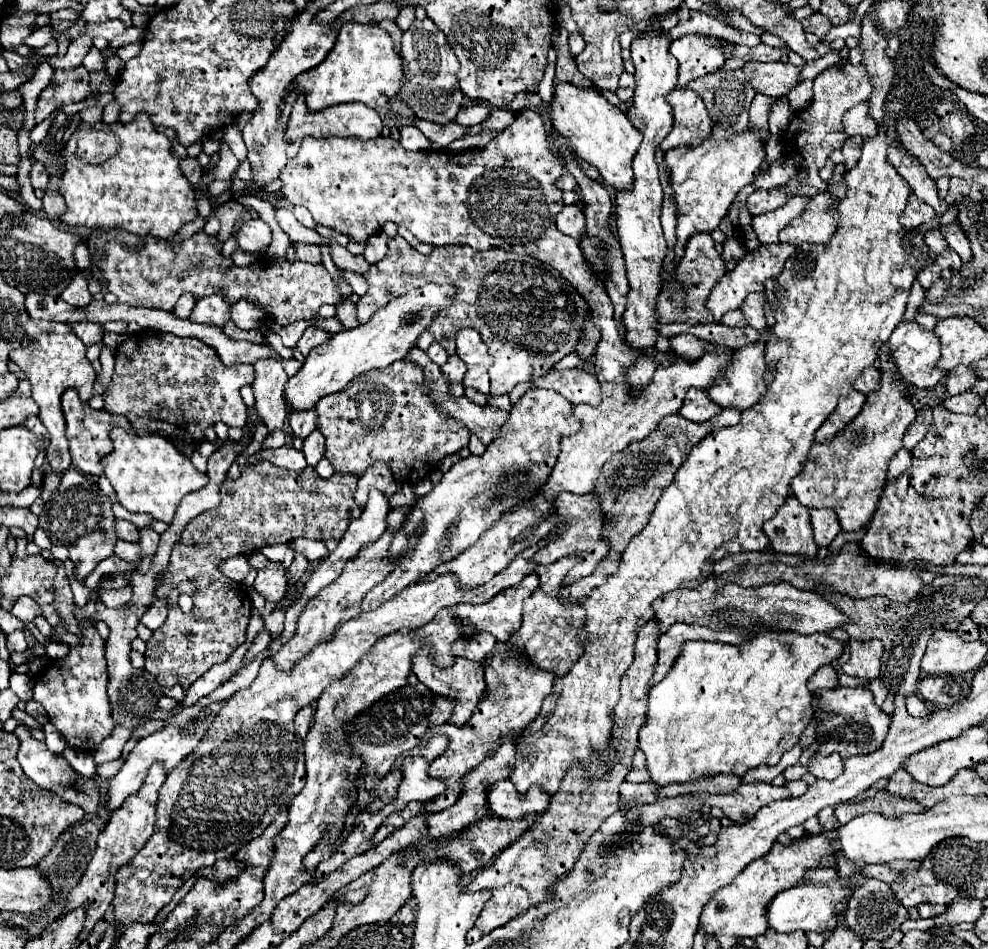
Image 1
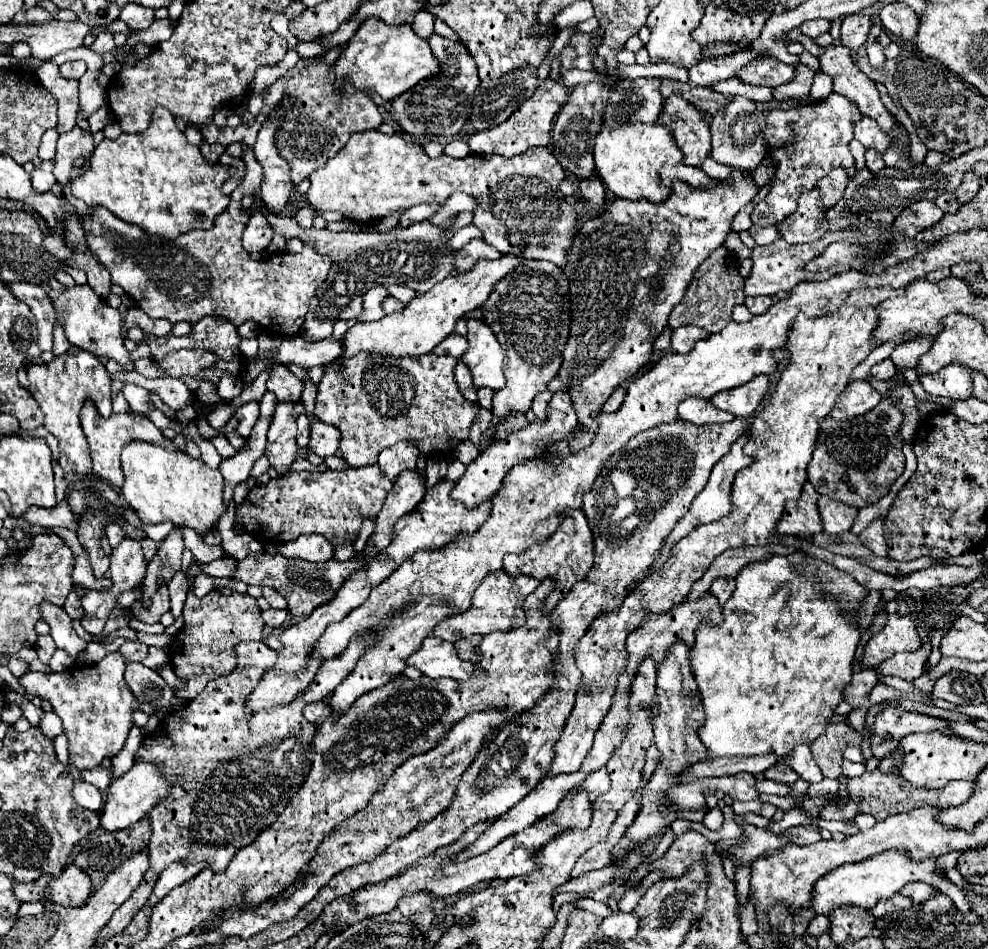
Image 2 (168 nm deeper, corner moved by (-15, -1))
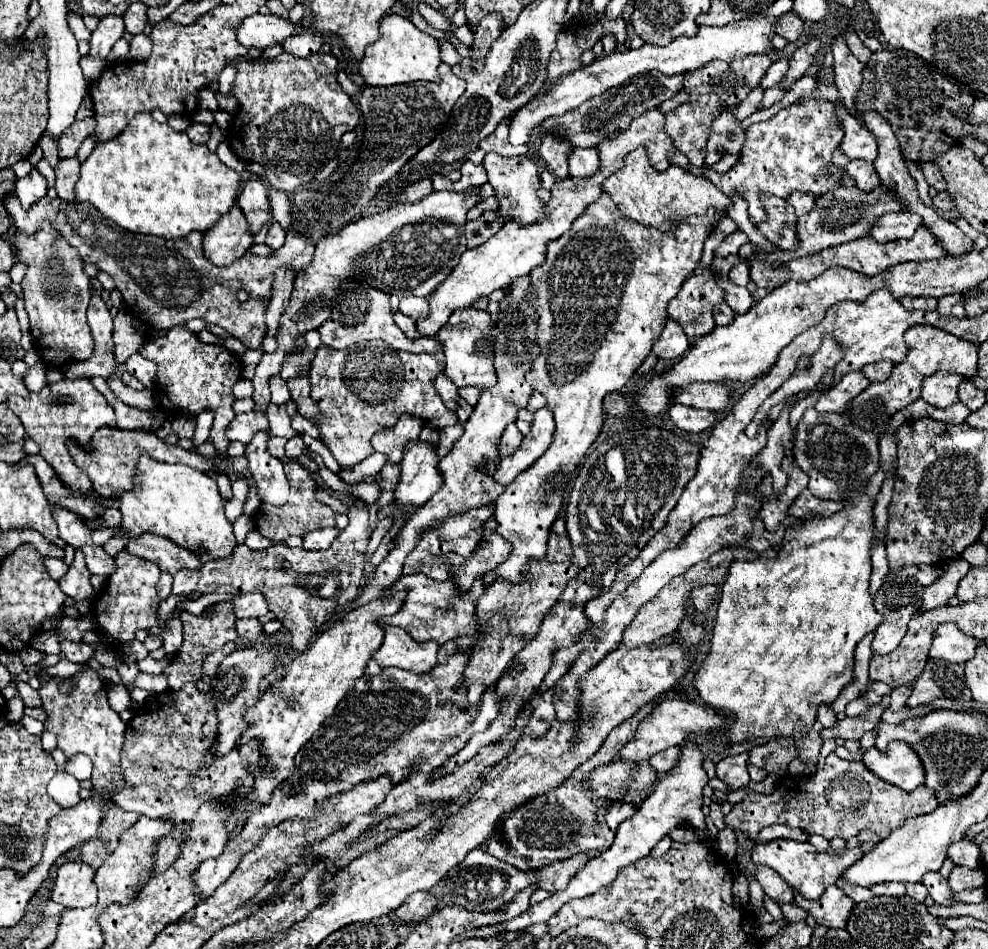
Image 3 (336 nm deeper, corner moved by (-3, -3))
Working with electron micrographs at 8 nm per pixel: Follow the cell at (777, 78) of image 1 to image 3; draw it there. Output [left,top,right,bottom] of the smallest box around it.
[664,55,772,167]

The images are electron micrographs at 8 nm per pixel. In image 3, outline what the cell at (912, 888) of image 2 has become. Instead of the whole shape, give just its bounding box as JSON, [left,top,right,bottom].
[870,883,906,895]

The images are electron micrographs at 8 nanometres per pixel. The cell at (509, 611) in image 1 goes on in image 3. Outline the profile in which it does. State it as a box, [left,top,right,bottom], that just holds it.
[384,573,484,645]

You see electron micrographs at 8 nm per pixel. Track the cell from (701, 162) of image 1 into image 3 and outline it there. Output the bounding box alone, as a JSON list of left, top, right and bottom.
[484,193,714,587]

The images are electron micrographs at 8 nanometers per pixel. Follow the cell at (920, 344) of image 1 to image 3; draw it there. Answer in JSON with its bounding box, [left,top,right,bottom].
[922,373,966,409]

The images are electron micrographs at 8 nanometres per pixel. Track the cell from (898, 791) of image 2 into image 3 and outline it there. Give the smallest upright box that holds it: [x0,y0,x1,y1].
[726,753,936,839]

